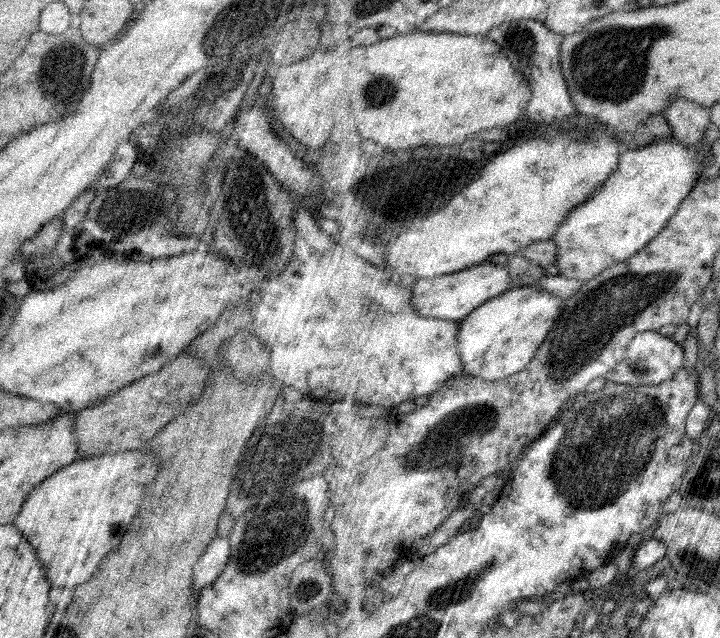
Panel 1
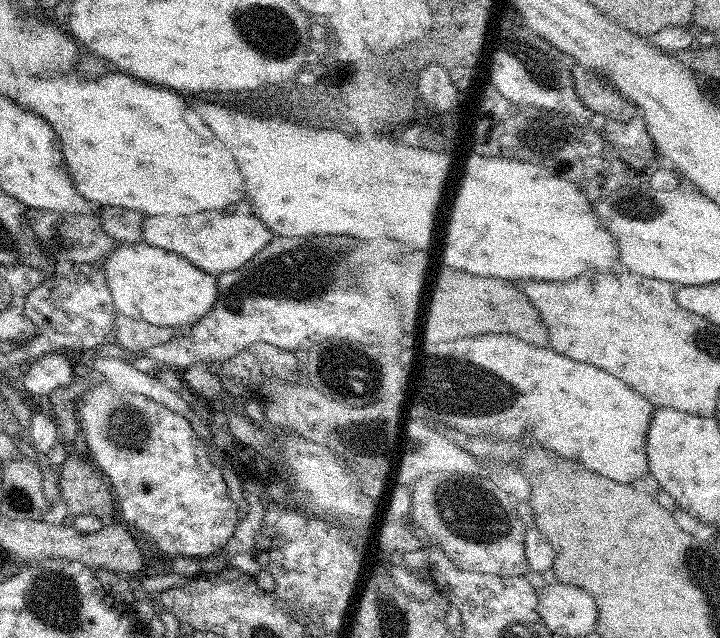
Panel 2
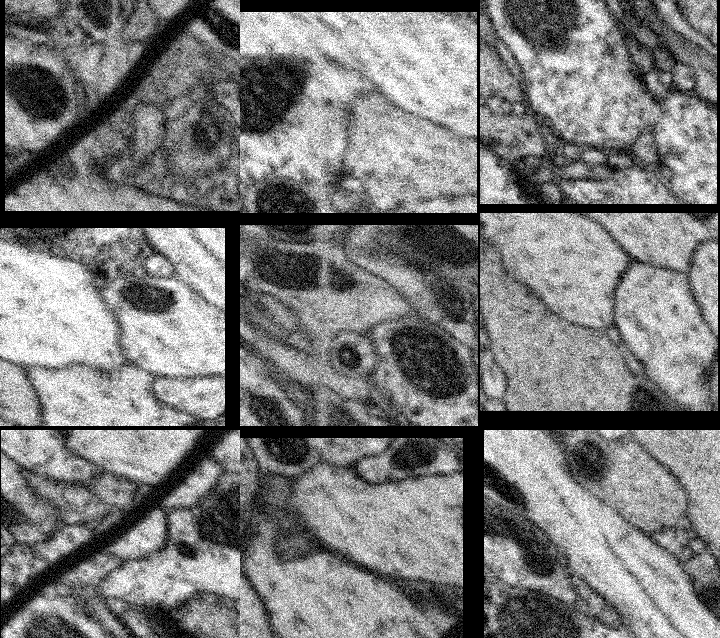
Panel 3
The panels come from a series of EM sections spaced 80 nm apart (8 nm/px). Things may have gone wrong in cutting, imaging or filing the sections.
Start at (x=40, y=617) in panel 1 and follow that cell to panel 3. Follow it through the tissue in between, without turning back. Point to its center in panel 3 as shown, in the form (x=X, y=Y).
(x=657, y=314)

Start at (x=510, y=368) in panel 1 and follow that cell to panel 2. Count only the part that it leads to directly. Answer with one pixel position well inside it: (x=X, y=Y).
(x=148, y=284)

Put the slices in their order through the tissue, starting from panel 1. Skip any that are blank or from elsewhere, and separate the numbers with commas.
1, 3, 2

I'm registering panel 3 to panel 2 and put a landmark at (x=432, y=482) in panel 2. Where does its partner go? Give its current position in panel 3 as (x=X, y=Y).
(x=395, y=336)

